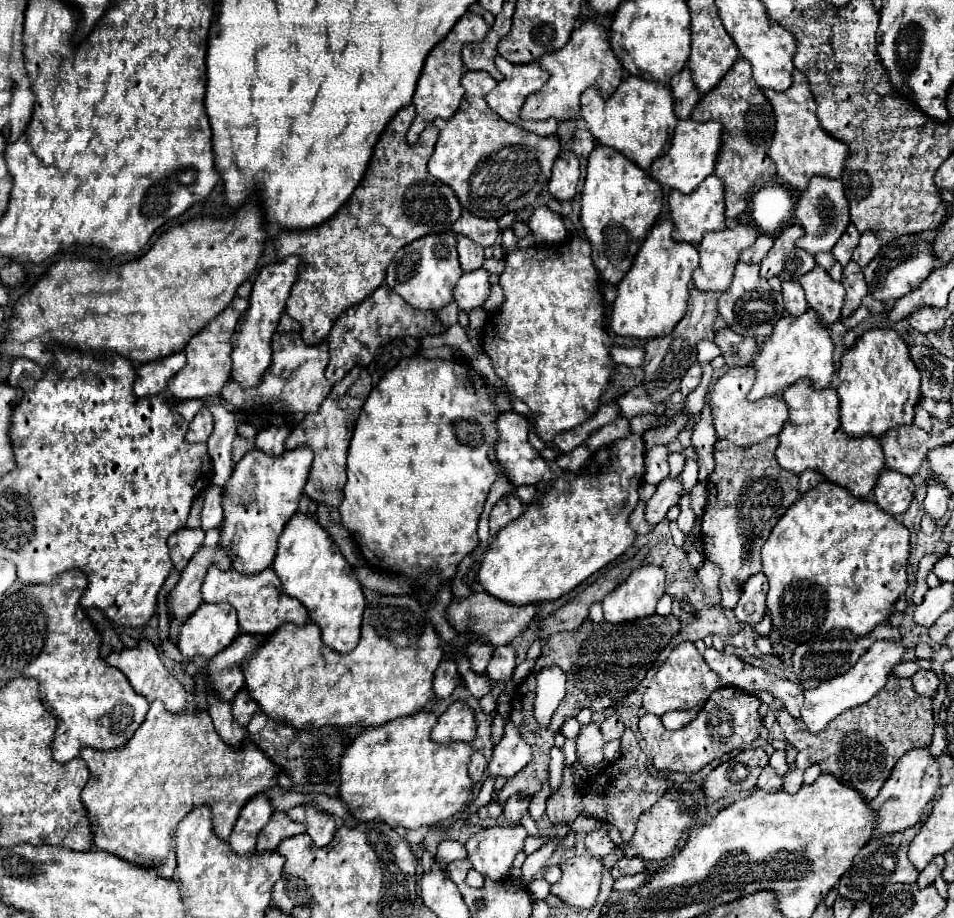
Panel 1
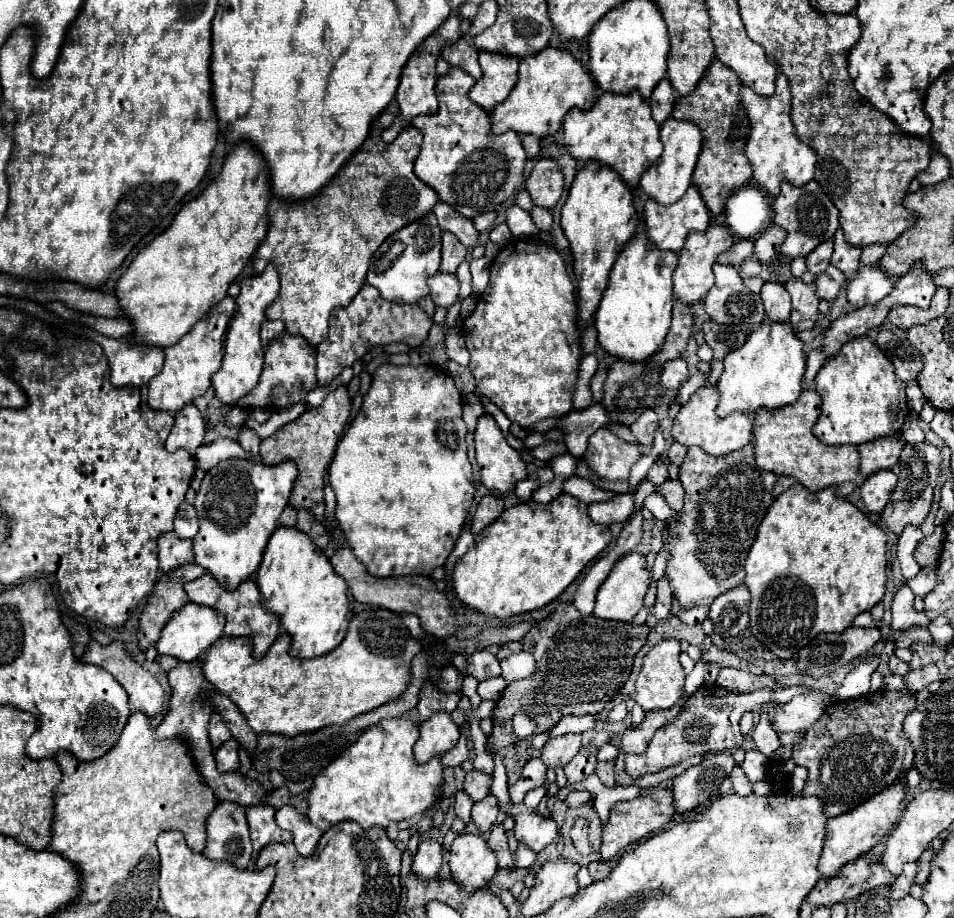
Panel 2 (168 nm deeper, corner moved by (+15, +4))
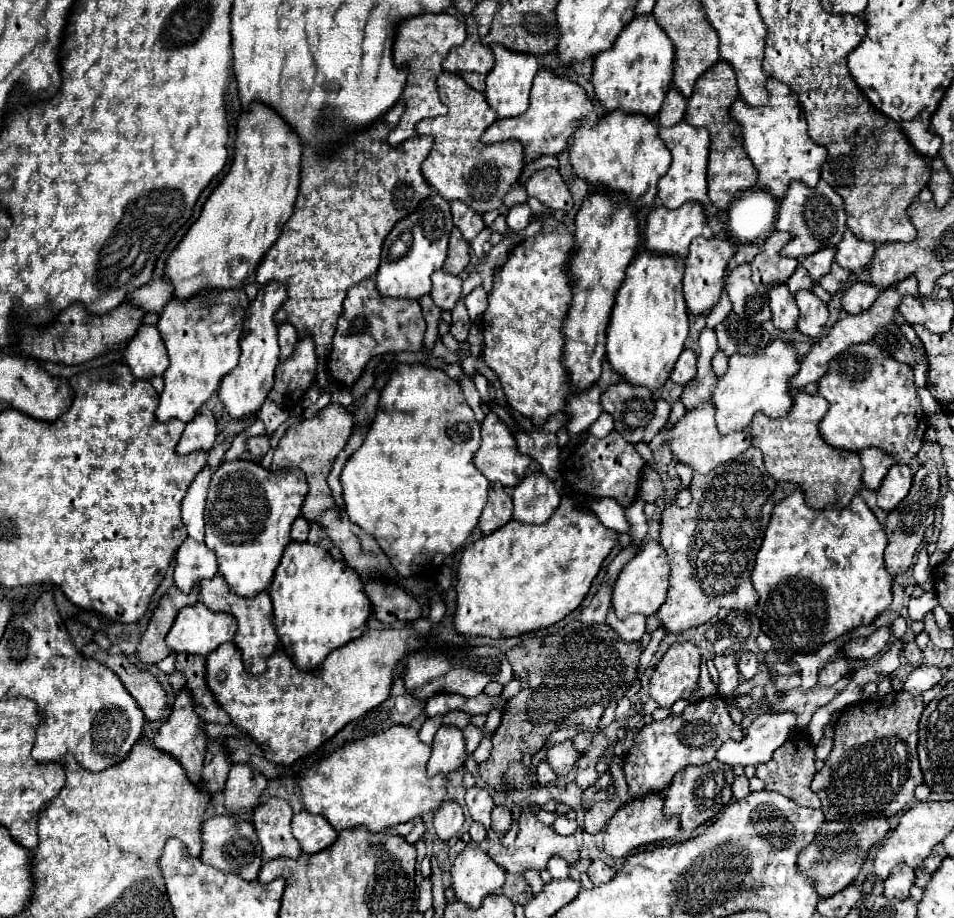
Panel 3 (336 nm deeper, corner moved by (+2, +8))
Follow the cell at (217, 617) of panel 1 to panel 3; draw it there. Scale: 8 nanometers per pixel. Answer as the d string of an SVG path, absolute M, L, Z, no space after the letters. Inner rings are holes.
M199 601L179 611L165 641L175 653L207 657L221 643L233 641L235 631L235 617L229 617L227 613L213 613Z

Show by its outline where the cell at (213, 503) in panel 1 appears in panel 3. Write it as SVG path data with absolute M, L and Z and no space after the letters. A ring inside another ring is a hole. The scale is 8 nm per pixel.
M209 465L197 473L193 485L189 485L189 493L185 493L185 501L181 505L181 517L183 525L191 539L203 541L205 535L205 497L211 481L211 469Z

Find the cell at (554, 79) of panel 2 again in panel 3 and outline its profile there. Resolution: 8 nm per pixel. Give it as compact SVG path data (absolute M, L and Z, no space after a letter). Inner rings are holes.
M539 69L531 89L529 111L509 117L497 119L481 137L483 143L499 143L507 139L517 139L525 147L525 161L533 161L539 155L557 155L567 147L569 137L575 133L577 127L593 127L597 123L597 111L593 101L587 97L581 85L569 81L549 69Z

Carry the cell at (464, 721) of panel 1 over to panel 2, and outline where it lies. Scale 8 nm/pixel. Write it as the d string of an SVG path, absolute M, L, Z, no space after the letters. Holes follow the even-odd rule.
M434 713L428 721L420 725L420 739L414 745L416 765L428 763L432 757L442 757L448 753L460 737L460 727L450 719L448 713Z

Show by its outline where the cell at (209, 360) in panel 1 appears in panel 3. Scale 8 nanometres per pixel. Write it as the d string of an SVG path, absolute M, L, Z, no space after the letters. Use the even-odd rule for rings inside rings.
M203 289L189 301L171 299L157 321L157 331L169 351L171 365L165 371L165 389L159 397L155 411L159 421L177 417L189 423L197 409L209 401L219 389L219 381L237 367L239 359L239 335L247 313L249 299L243 289Z

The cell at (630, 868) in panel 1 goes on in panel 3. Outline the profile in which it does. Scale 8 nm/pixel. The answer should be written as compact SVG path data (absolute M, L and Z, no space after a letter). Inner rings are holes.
M597 859L597 861L593 861L593 865L589 867L587 875L591 877L591 881L593 881L595 885L599 885L599 883L607 883L607 881L611 881L611 879L615 877L615 869L613 869L611 865L607 865L605 861Z

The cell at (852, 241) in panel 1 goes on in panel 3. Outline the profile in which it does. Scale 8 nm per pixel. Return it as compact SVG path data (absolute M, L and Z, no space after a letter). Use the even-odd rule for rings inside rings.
M825 247L801 261L801 265L813 277L813 281L819 281L823 275L827 275L831 271L833 263L835 263L835 247Z

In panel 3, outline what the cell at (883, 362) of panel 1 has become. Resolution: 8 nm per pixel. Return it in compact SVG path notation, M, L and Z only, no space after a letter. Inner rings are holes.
M877 343L851 345L845 353L833 359L827 375L819 379L819 393L829 401L829 411L819 423L819 433L829 445L849 451L879 447L887 453L893 453L897 463L909 463L919 453L925 433L925 429L919 429L919 425L927 423L927 415L913 385L913 369L909 369L909 365L893 361L893 357L889 357L889 353L885 353L885 349L881 349Z

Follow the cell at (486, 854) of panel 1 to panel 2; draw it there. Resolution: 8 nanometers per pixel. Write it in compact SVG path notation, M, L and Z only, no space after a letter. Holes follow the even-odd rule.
M462 833L450 849L450 875L466 893L484 889L496 875L496 855L490 853L482 835Z

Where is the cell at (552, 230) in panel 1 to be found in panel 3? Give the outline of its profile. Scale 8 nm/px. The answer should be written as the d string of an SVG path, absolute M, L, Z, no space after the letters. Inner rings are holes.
M519 203L519 205L513 205L511 211L507 213L507 225L509 225L511 231L519 233L531 223L531 217L533 217L533 213L531 213L529 205L527 203Z

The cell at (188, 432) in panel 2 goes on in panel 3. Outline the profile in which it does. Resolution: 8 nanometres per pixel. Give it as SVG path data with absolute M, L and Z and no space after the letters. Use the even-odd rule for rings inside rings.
M211 411L197 413L193 421L187 423L179 443L177 443L177 453L179 455L189 455L193 451L209 451L215 443L217 427L215 427L215 417Z

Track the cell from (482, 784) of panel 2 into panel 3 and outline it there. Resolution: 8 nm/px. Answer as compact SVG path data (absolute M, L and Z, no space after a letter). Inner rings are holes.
M469 787L467 795L465 795L465 803L467 809L471 813L473 819L481 821L485 825L485 829L489 831L491 827L491 809L493 809L493 797L491 797L491 789L489 787Z

